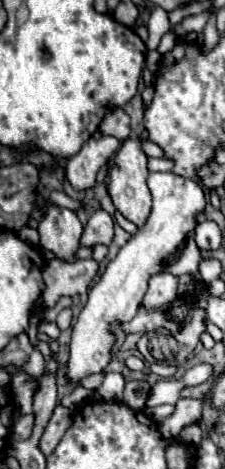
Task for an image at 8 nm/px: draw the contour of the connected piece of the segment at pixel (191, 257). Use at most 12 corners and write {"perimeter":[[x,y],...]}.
{"perimeter":[[149,173],[153,211],[107,265],[71,339],[67,377],[101,373],[159,271],[197,273],[203,189]]}

